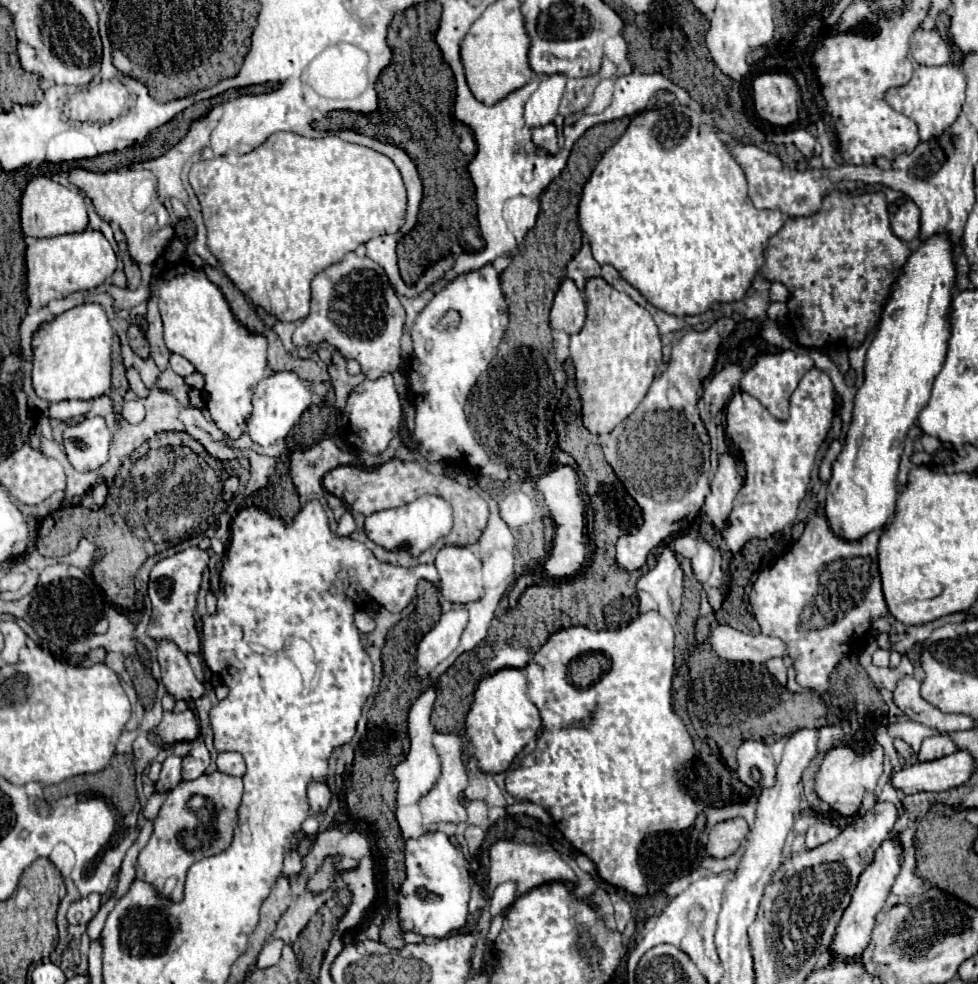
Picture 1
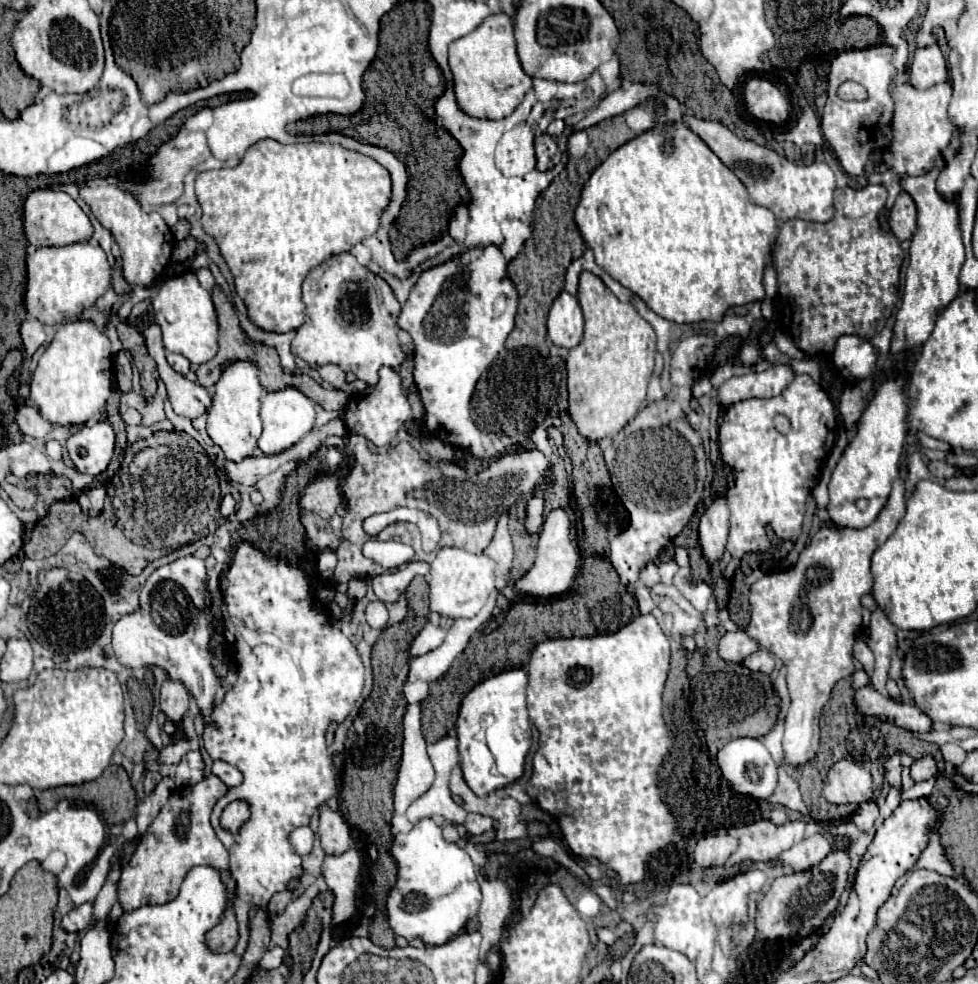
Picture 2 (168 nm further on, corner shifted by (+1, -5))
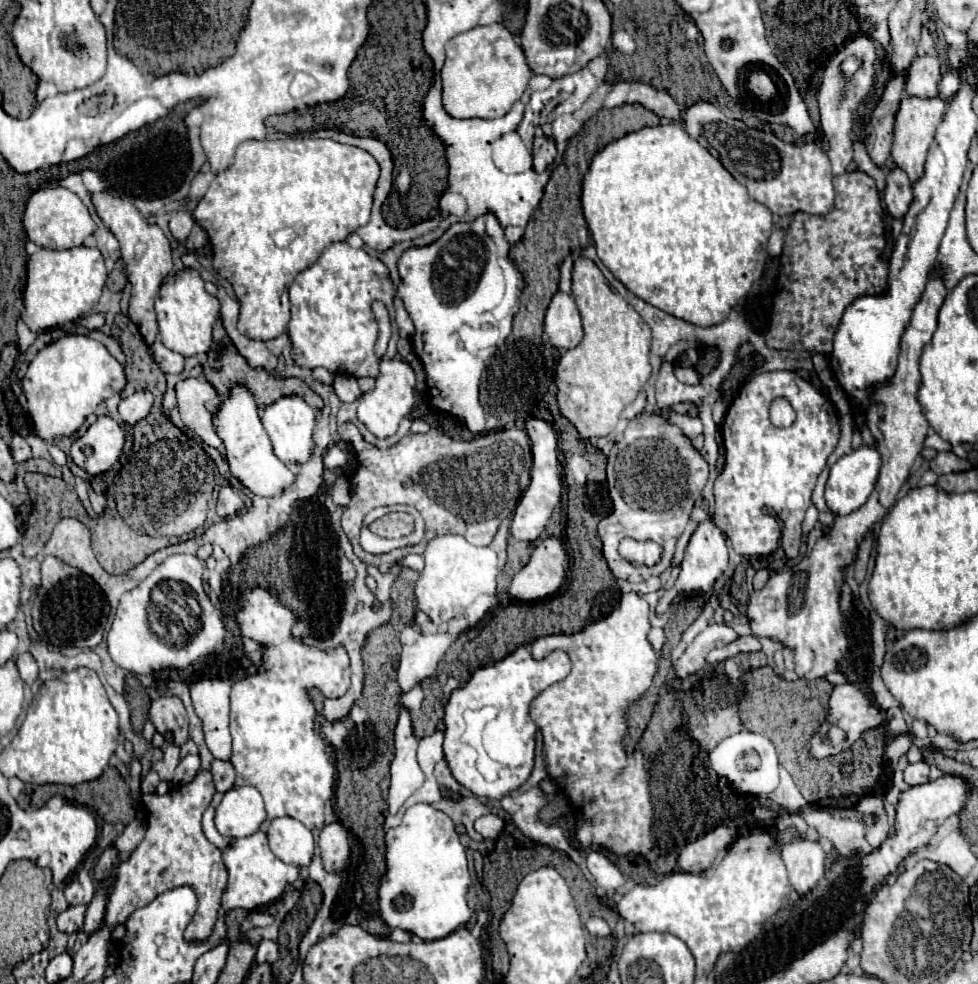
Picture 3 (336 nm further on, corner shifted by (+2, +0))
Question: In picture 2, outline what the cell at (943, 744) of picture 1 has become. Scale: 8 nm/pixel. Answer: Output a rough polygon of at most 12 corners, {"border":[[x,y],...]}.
{"border":[[925,755],[911,765],[911,779],[937,775],[937,761]]}

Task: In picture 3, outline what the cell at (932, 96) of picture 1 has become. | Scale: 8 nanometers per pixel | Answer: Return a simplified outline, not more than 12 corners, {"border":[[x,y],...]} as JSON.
{"border":[[902,98],[892,160],[922,178],[946,114],[940,98]]}

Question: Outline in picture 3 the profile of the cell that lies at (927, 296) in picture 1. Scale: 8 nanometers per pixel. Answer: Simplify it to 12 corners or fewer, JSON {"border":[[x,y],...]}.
{"border":[[866,444],[842,456],[826,482],[836,516],[858,510],[874,490],[880,456]]}

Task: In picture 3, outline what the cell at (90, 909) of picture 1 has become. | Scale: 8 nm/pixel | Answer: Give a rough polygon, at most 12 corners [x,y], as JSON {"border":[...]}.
{"border":[[86,906],[58,914],[58,930],[72,934],[84,924]]}

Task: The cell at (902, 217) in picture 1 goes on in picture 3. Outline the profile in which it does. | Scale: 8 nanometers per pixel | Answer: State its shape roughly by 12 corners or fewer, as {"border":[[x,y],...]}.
{"border":[[894,166],[886,174],[884,202],[902,218],[914,198],[912,182]]}

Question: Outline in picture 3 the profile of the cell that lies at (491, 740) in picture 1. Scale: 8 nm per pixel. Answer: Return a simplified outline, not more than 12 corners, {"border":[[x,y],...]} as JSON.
{"border":[[526,644],[478,668],[444,708],[444,758],[502,800],[534,768],[530,702],[570,658]]}

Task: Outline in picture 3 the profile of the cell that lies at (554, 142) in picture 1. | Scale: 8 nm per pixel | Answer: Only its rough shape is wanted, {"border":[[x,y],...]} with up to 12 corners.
{"border":[[552,135],[534,140],[534,170],[544,172],[558,160]]}

